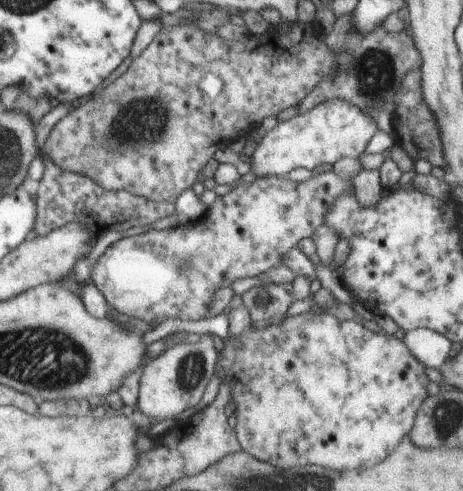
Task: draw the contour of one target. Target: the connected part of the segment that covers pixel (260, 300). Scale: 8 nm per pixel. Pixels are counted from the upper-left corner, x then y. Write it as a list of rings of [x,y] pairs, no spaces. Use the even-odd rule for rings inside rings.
[[[261,284],[241,295],[242,305],[248,310],[252,324],[263,324],[287,316],[287,309],[295,304],[295,292],[283,284]]]

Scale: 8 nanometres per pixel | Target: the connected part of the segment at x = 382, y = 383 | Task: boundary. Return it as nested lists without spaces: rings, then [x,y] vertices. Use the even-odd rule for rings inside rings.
[[[311,310],[298,316],[285,318],[281,322],[268,326],[251,325],[237,335],[225,337],[223,348],[218,353],[215,373],[218,375],[219,384],[230,385],[230,395],[234,404],[233,415],[236,418],[236,432],[241,450],[256,460],[263,460],[273,464],[281,470],[293,470],[295,467],[314,465],[331,470],[355,470],[355,468],[371,468],[381,462],[389,452],[399,444],[414,427],[415,416],[421,410],[423,398],[428,398],[426,385],[429,379],[434,378],[433,372],[426,370],[405,347],[405,344],[393,335],[377,334],[351,319],[344,322],[323,310]]]

